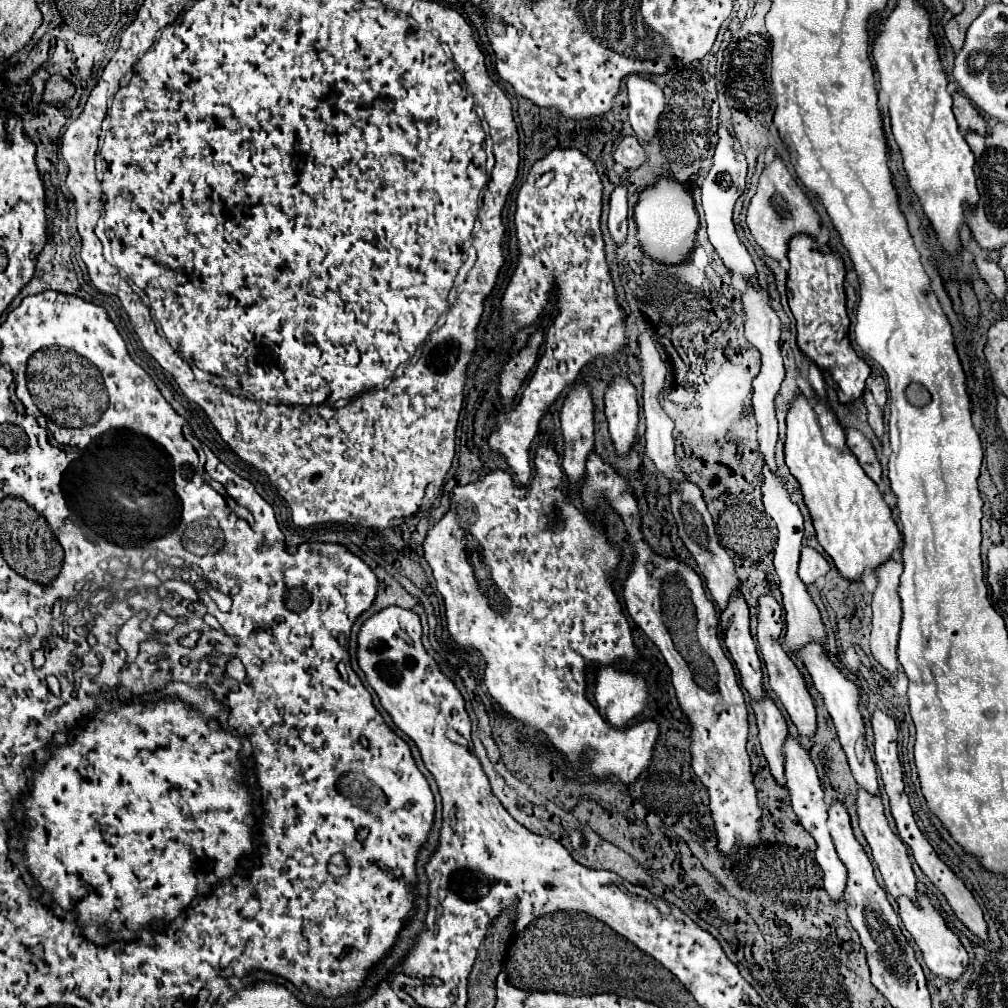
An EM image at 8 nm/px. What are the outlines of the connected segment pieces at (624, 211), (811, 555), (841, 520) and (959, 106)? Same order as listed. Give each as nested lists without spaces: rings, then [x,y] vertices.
[[[622,181],[620,187],[616,187],[610,197],[610,213],[608,213],[608,229],[616,247],[622,247],[626,243],[626,231],[628,231],[626,215],[628,215],[626,181]]]
[[[802,547],[802,555],[798,563],[798,577],[804,581],[804,585],[818,581],[828,571],[830,571],[830,565],[818,551],[814,551],[812,547]]]
[[[798,393],[786,423],[786,465],[800,483],[816,539],[844,579],[862,581],[866,569],[878,569],[894,551],[902,549],[902,533],[892,519],[892,511],[884,503],[876,483],[864,477],[864,471],[856,465],[856,457],[844,449],[844,429],[824,399],[806,399]]]
[[[954,93],[954,115],[956,115],[956,121],[958,121],[958,127],[962,133],[978,133],[978,135],[986,135],[986,121],[984,117],[972,107],[972,103],[960,95],[960,93]]]

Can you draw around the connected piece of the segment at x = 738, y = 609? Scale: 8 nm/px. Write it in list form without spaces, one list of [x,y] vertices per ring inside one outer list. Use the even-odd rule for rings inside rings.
[[[742,593],[740,601],[732,601],[732,605],[728,605],[728,609],[722,611],[720,631],[740,673],[742,687],[750,693],[754,701],[760,701],[766,693],[762,687],[762,663],[756,653],[756,643],[748,629],[748,605]]]

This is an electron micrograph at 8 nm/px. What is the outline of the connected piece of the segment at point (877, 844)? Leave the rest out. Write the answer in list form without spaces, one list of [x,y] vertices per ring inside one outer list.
[[[862,789],[858,791],[858,817],[860,817],[860,829],[872,849],[872,857],[882,873],[882,879],[884,879],[884,887],[886,891],[898,899],[902,895],[906,895],[912,903],[918,905],[916,897],[918,897],[918,891],[916,891],[916,877],[914,877],[914,871],[912,871],[912,863],[910,863],[910,857],[908,857],[908,847],[900,841],[900,837],[896,837],[892,833],[892,829],[888,827],[888,821],[884,817],[884,807],[882,807],[882,799],[880,797],[868,797],[868,793],[864,793]]]

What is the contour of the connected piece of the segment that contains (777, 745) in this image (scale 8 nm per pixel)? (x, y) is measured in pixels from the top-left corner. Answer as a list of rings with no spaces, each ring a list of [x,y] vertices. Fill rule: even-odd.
[[[764,697],[764,701],[760,701],[760,705],[752,705],[752,709],[756,713],[756,723],[760,729],[760,745],[762,745],[764,757],[768,761],[770,773],[774,775],[776,783],[786,789],[786,777],[784,777],[786,761],[784,761],[784,753],[782,753],[784,741],[788,737],[786,721],[770,697]]]

